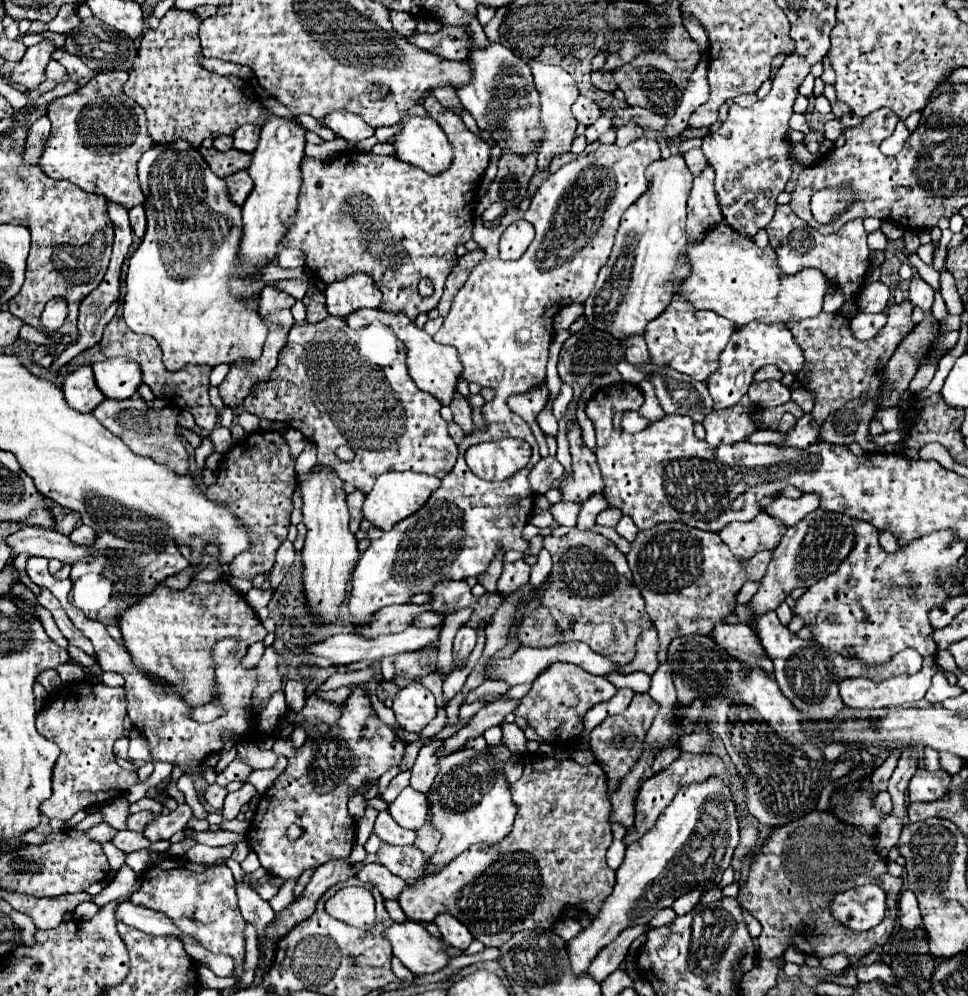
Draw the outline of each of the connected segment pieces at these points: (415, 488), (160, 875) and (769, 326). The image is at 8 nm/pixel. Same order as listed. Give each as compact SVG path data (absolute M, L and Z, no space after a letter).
M387 471L377 477L373 489L365 495L363 501L363 517L371 521L375 527L387 531L397 521L409 517L413 511L417 511L425 499L441 485L437 477L429 477L425 473L411 473L411 471Z
M165 857L159 863L155 863L151 869L147 869L141 875L141 889L131 895L131 901L155 911L165 913L177 929L181 929L185 935L201 943L207 951L213 955L229 955L235 961L233 979L241 979L245 971L245 919L237 907L237 895L235 895L235 879L227 865L205 865L205 863L193 863L185 857Z
M751 321L741 329L735 329L731 335L727 347L719 355L719 367L715 373L709 375L707 387L709 393L715 399L715 409L725 409L735 403L747 393L753 373L765 365L775 365L783 373L795 373L801 369L803 355L801 349L793 343L793 335L789 335L789 329L783 323L761 323L761 321Z

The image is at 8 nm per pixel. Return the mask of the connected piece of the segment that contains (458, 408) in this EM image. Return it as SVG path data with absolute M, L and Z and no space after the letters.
M457 391L453 401L451 401L451 411L453 411L453 419L461 425L461 429L465 433L469 433L469 429L473 427L473 419L471 419L471 407L465 401L465 397Z

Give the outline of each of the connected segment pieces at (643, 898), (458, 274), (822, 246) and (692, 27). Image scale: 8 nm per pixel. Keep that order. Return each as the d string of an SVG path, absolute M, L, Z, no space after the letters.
M717 779L681 787L655 827L627 847L625 859L617 869L615 889L605 899L593 923L583 929L575 919L563 917L553 925L553 931L563 941L569 941L573 971L587 971L599 949L609 945L625 927L649 923L659 909L671 907L677 897L689 891L707 891L719 885L725 869L731 865L737 843L737 817L729 789Z
M477 247L475 251L467 251L463 257L459 257L457 265L453 267L451 275L449 275L447 281L445 281L445 291L443 291L443 297L441 297L439 305L437 305L441 317L447 315L449 307L451 307L451 299L453 299L453 295L463 287L463 283L465 283L465 279L469 277L471 269L483 259L483 255L485 255L485 251L483 251L481 247Z
M777 205L775 217L765 227L769 233L769 245L777 253L779 267L793 275L801 269L813 267L819 269L837 289L843 291L845 301L853 301L855 295L867 281L869 273L869 247L867 247L867 231L863 227L863 219L847 221L837 233L821 235L813 227L809 227L803 219L799 219L789 205Z
M685 21L685 27L687 27L687 31L689 31L689 35L691 35L691 39L699 45L699 49L701 51L707 51L707 47L709 47L709 41L707 41L707 35L705 35L705 31L703 31L703 27L697 23L697 21Z

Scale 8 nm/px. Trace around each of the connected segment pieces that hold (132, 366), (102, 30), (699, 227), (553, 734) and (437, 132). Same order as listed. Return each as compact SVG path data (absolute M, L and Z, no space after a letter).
M105 359L101 363L93 363L93 371L97 387L109 399L131 399L141 385L141 367L131 359Z
M89 17L85 21L81 21L65 39L65 51L81 57L83 63L87 63L93 71L131 71L133 69L133 61L137 59L137 47L135 41L129 39L129 35L113 29L113 27L105 27L105 23L101 23L95 17Z
M707 165L693 181L693 189L687 201L687 235L691 239L701 239L707 227L723 219L713 179L715 171L711 165Z
M553 663L533 681L529 693L521 699L517 709L513 711L517 717L523 717L539 737L553 745L569 745L575 737L583 733L583 717L585 713L601 701L611 699L617 689L605 679L595 677L583 671L577 665L569 663Z
M405 113L401 117L401 131L393 141L395 157L417 165L423 171L437 175L451 163L451 147L443 129L431 117Z

